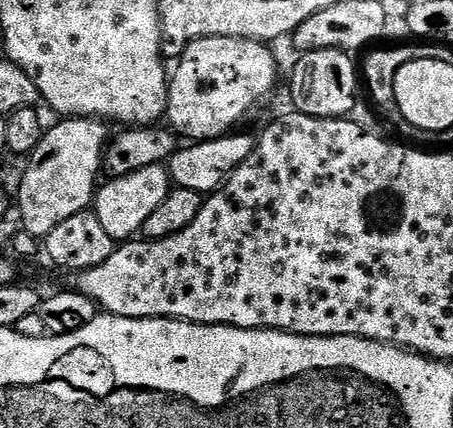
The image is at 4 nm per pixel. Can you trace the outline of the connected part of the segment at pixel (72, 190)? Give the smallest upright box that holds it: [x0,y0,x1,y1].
[19,118,111,240]

